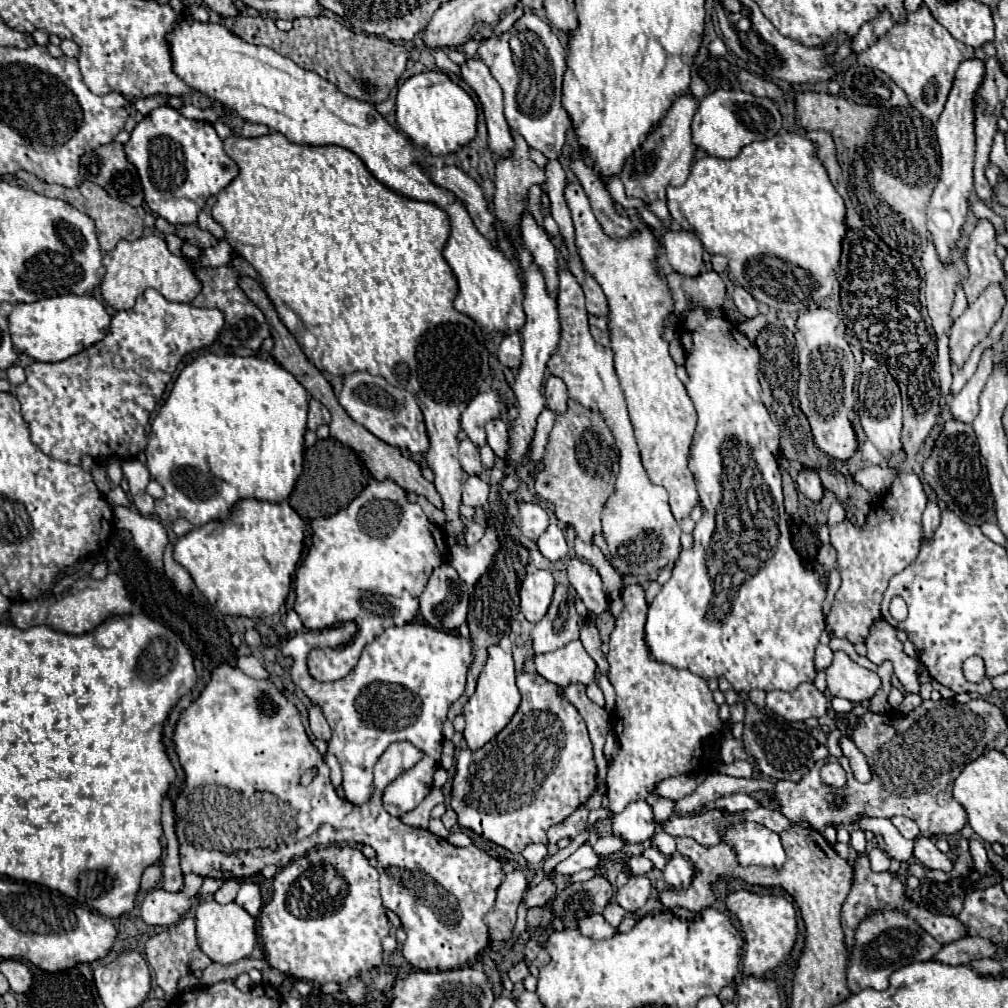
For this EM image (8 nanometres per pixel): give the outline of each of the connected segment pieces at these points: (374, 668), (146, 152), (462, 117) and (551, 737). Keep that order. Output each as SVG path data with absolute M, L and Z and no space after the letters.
M409 622L405 626L391 626L387 628L381 636L377 636L371 644L365 646L357 666L341 680L335 682L317 682L315 678L309 676L307 672L307 654L315 646L341 646L351 640L351 628L349 624L343 624L339 628L329 628L329 630L319 630L319 632L297 632L291 634L289 640L281 646L283 656L293 658L291 666L291 678L293 682L309 696L311 702L323 708L323 714L331 726L331 738L327 740L327 750L337 756L341 770L343 770L343 790L345 798L351 804L367 804L371 794L373 794L373 766L379 760L379 756L387 750L391 742L413 742L417 748L423 750L423 760L413 766L409 774L403 774L389 786L385 792L385 808L393 816L403 816L405 812L417 808L423 798L429 794L431 784L433 784L433 774L439 766L441 758L441 746L443 746L443 720L447 718L449 706L463 694L465 690L465 678L467 670L473 662L473 644L471 638L463 638L457 632L449 630L437 630L429 624L415 624Z
M159 106L153 112L149 112L131 132L129 142L123 146L127 160L137 168L145 202L147 206L161 218L165 218L169 224L193 224L197 220L199 210L205 206L207 198L215 194L217 190L223 190L237 174L237 164L225 154L223 142L217 136L215 128L209 122L203 120L189 120L179 110L169 106Z
M421 72L407 78L397 92L397 126L421 150L445 156L471 142L477 134L477 106L473 98L445 72Z
M517 674L517 688L521 692L521 704L511 722L483 748L471 752L461 750L451 790L451 808L457 814L461 828L473 830L475 834L491 840L509 852L521 854L531 842L547 844L547 830L563 822L575 808L579 808L587 796L595 790L595 762L593 746L587 734L585 720L573 704L561 696L561 688L553 682L545 682L539 674Z

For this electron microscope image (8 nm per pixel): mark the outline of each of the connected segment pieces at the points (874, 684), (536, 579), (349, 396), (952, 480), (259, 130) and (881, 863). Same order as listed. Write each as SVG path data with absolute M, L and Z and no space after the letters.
M835 652L833 664L827 668L827 690L831 696L847 698L849 702L867 702L881 688L881 678L855 664L845 652Z
M535 570L529 572L521 584L521 612L529 622L539 622L553 600L555 580L549 570Z
M353 372L343 376L343 390L339 394L339 404L345 408L345 412L365 426L373 436L379 440L407 452L425 454L429 448L429 438L425 432L423 414L417 406L417 400L407 390L395 388L387 384L381 376L373 376L369 372Z
M947 420L943 432L935 442L931 456L923 464L923 472L925 472L927 484L941 500L941 504L953 510L961 520L977 526L995 520L995 506L989 490L987 472L981 464L977 438L971 424L965 424L959 420Z
M245 122L245 126L243 126L241 132L243 132L243 136L253 138L253 136L263 136L263 134L267 134L269 128L263 126L263 124L251 124L251 122Z
M873 848L869 852L869 860L871 860L871 868L877 870L877 872L889 870L889 866L891 866L891 858L883 850L879 850L879 848Z

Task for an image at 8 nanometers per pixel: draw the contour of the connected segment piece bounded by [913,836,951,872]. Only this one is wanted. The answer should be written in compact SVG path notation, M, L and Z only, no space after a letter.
M917 836L913 842L915 842L915 848L913 848L915 858L917 858L923 866L927 866L927 868L937 868L937 870L945 870L945 872L951 870L951 860L947 858L947 854L939 852L937 846L935 846L927 836Z

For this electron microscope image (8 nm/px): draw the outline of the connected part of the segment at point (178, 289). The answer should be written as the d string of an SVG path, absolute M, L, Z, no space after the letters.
M143 236L133 242L119 240L115 250L103 256L103 264L107 274L101 282L101 294L103 300L115 310L129 310L135 304L135 298L147 288L155 288L171 302L191 302L201 292L201 282L189 268L187 260L173 254L161 236Z

